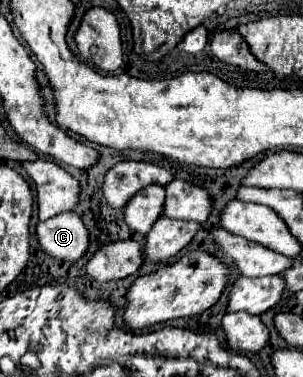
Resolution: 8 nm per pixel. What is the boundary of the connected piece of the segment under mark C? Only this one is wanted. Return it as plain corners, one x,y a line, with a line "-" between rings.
62,212
60,216
52,216
44,222
36,224
36,238
40,248
52,256
52,258
60,258
60,260
78,260
86,248
88,248
88,230
84,228
80,216
76,216
74,212

